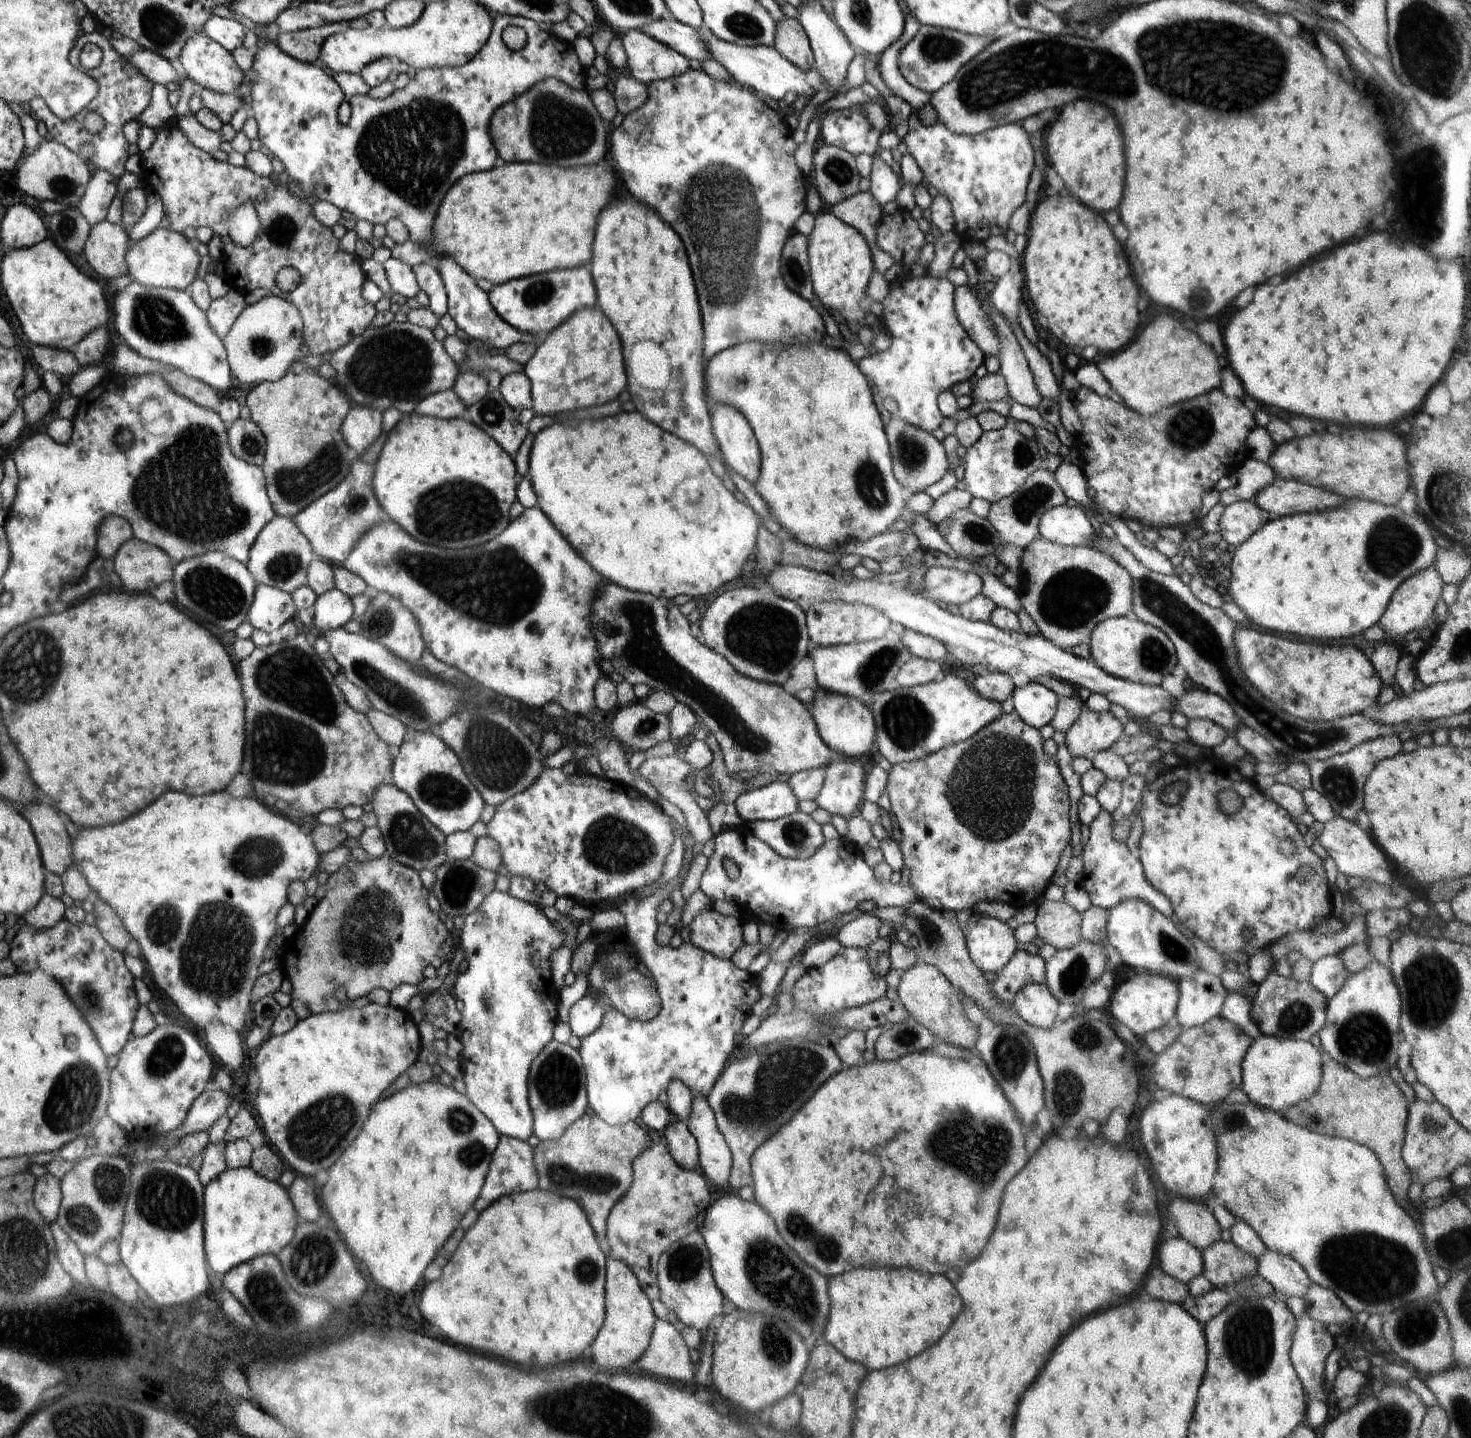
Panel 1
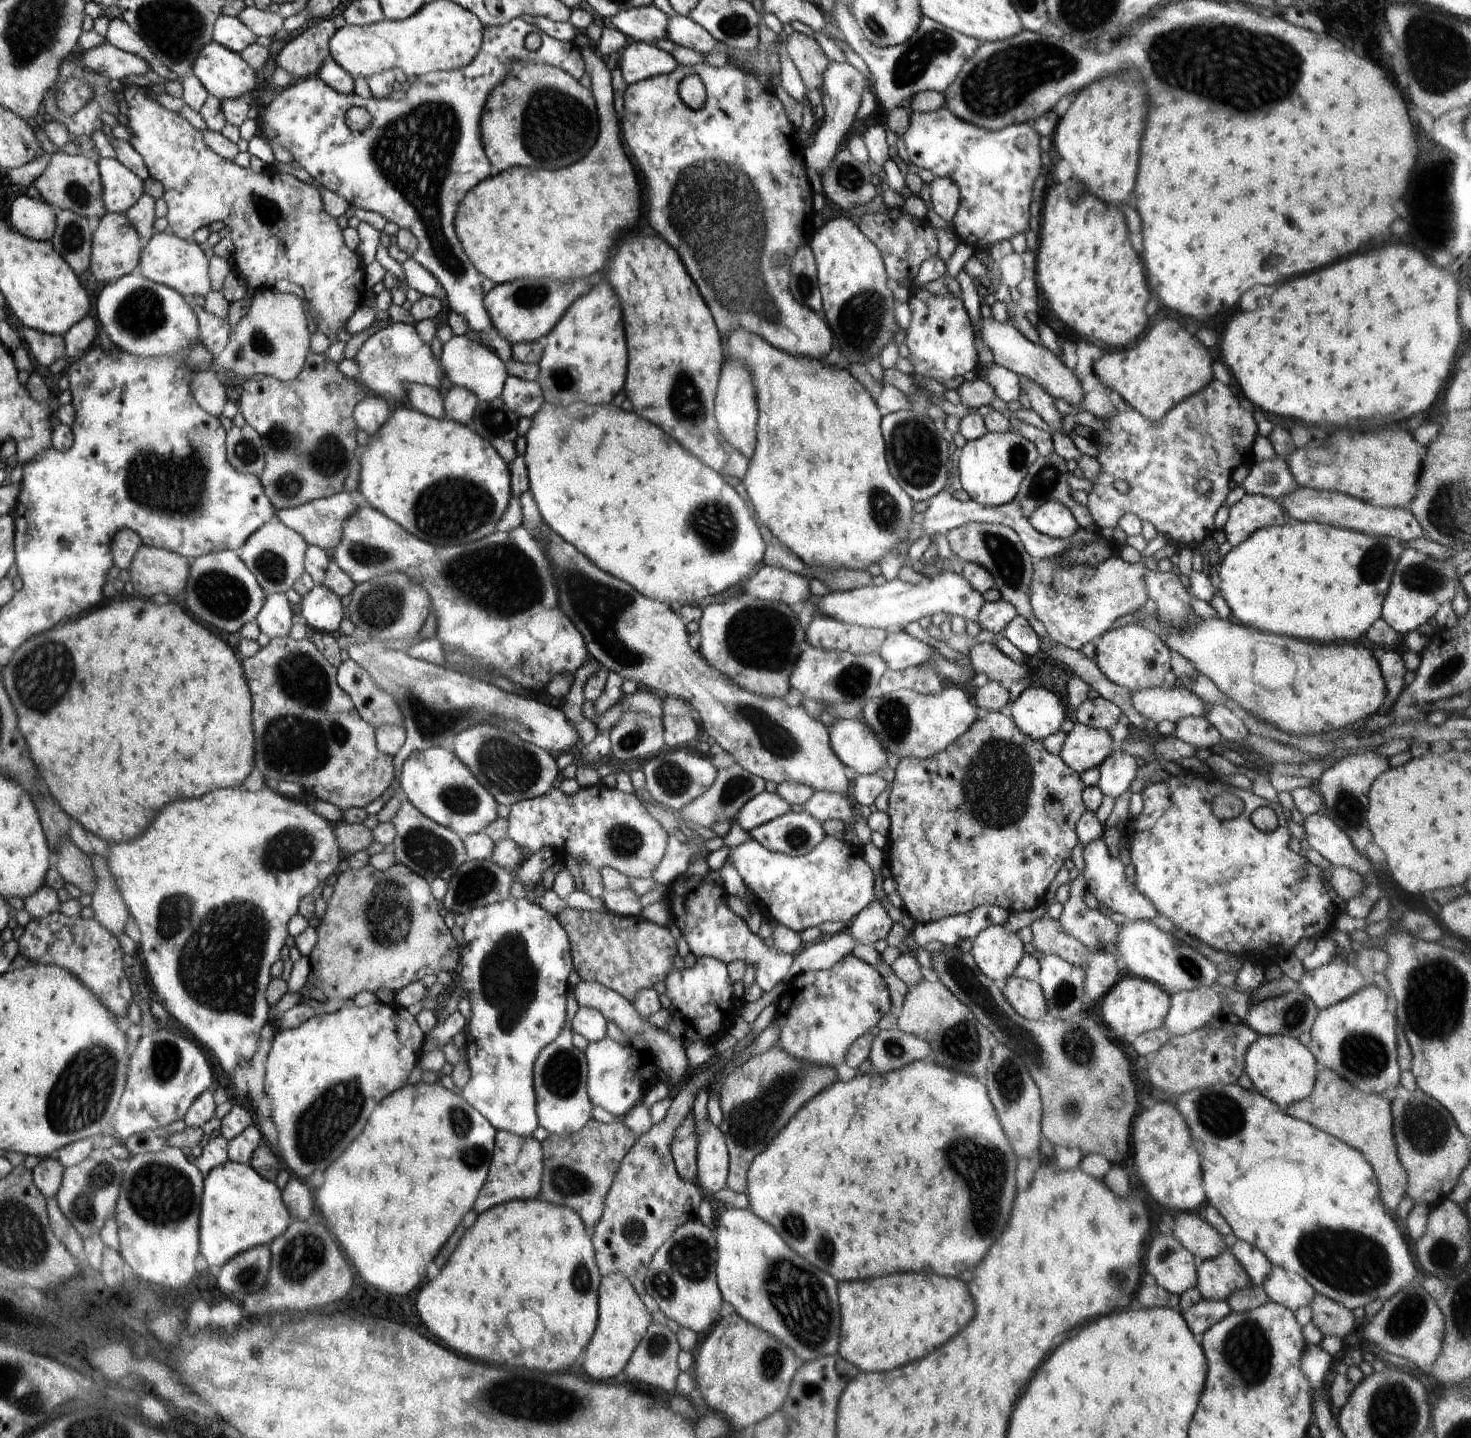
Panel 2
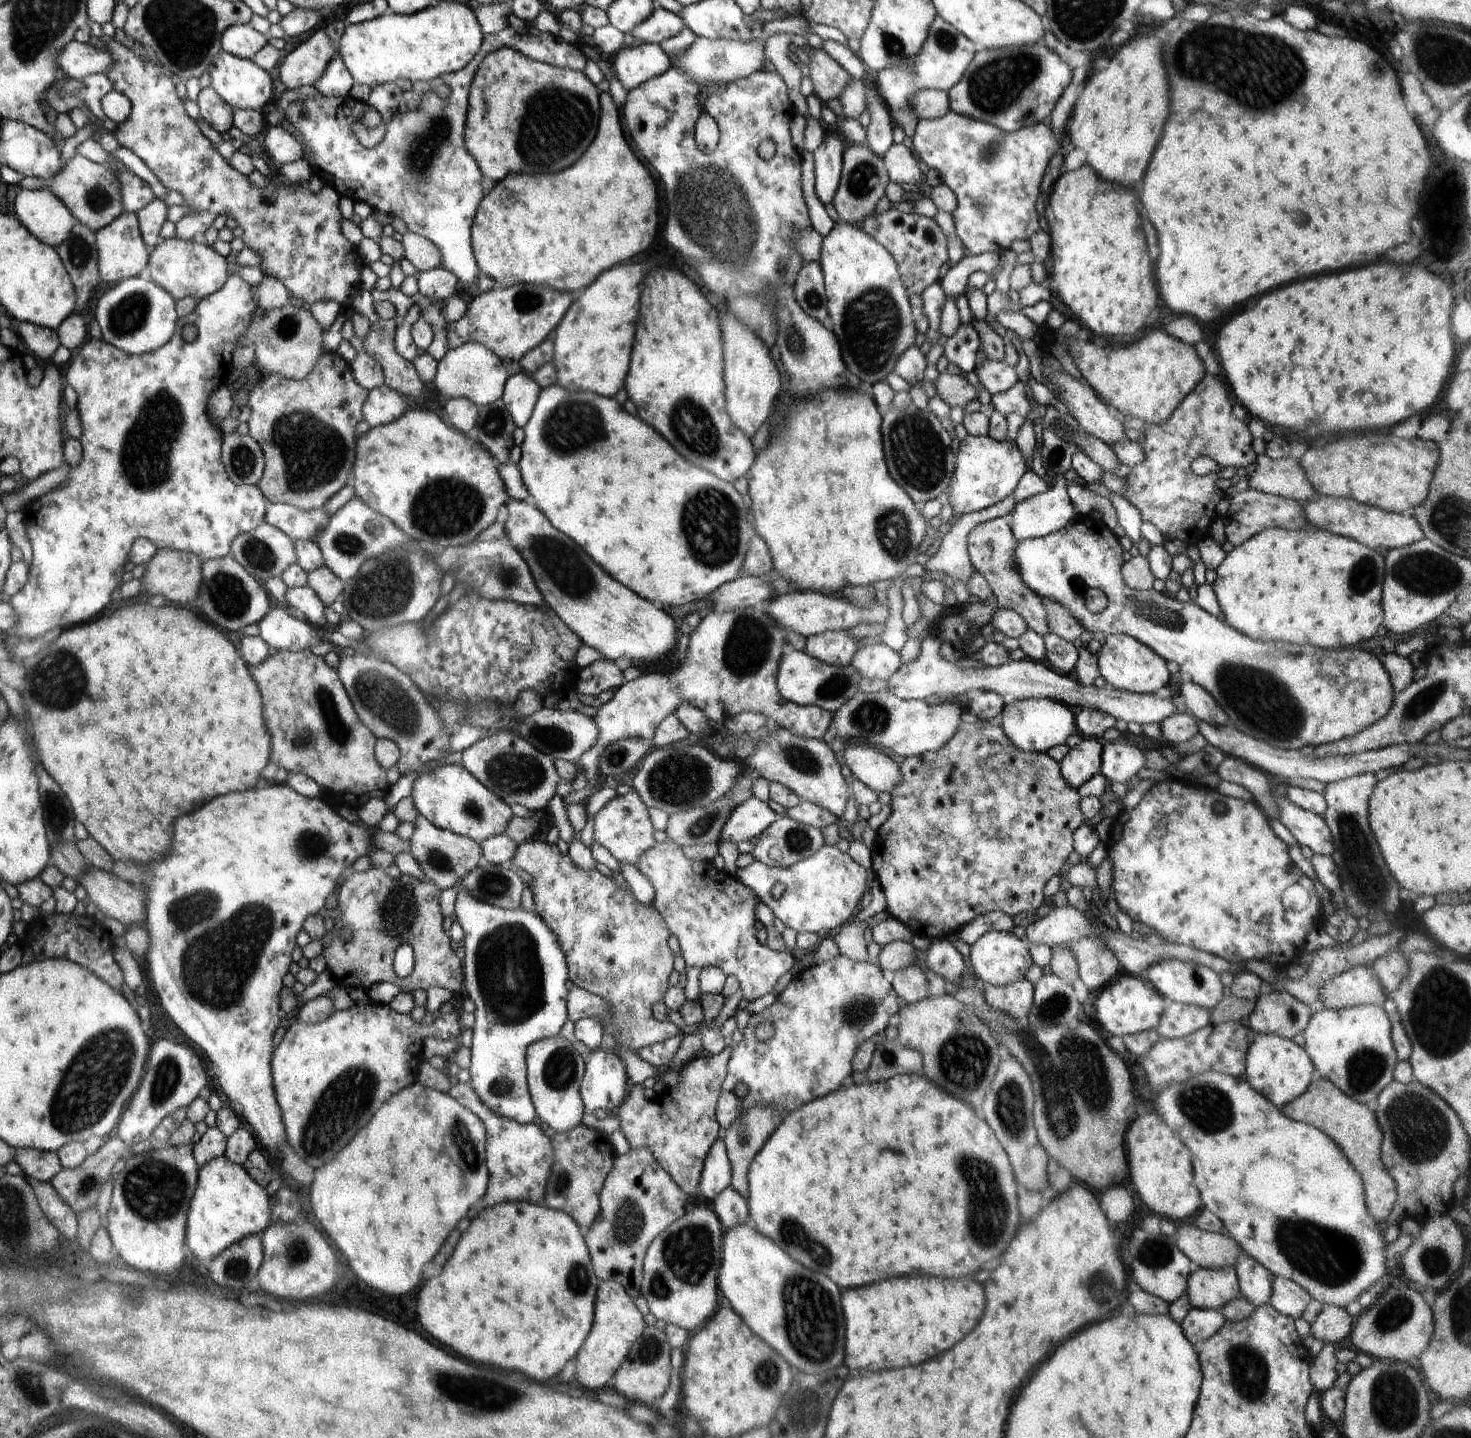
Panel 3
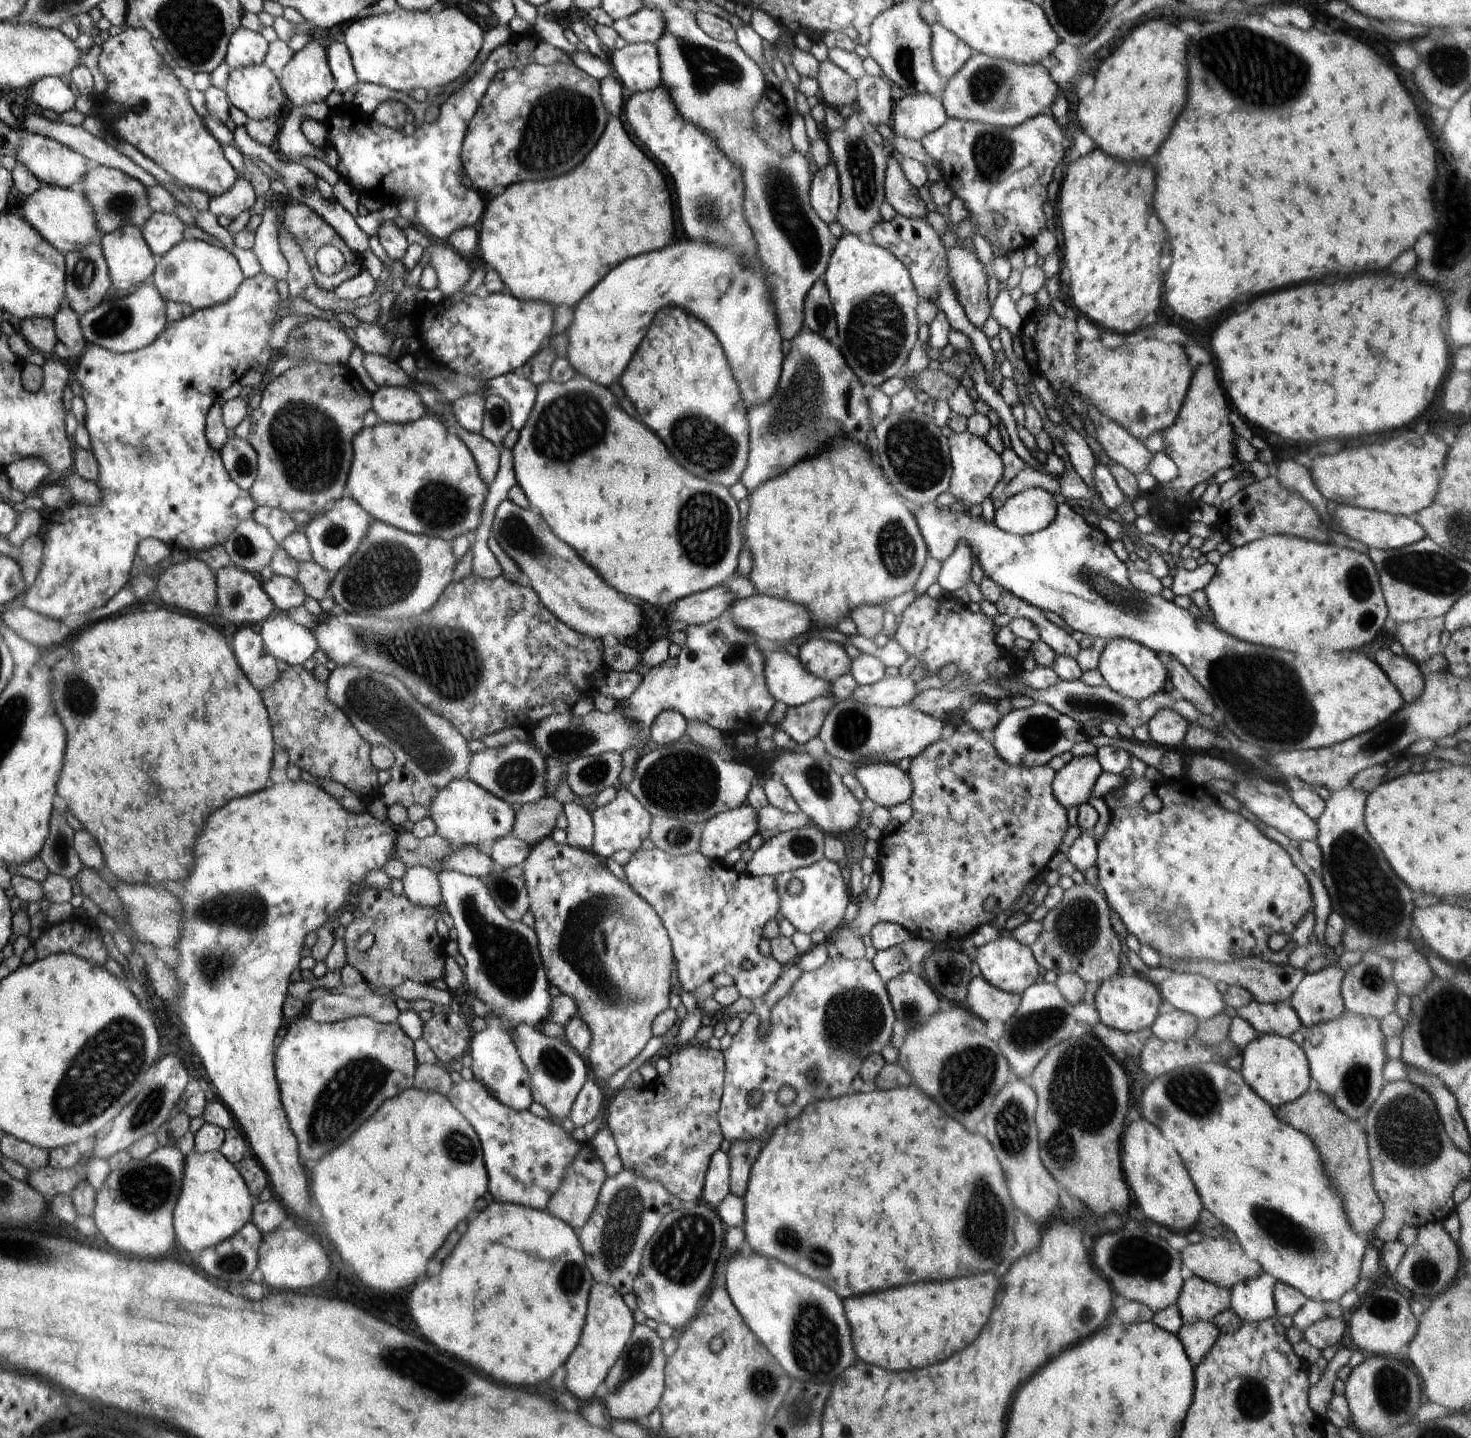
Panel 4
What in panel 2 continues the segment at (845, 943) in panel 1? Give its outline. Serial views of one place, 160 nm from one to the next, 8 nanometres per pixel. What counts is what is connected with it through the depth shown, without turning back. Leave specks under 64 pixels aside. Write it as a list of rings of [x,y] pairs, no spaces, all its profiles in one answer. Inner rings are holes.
[[[872,902],[845,929],[856,944],[873,946],[875,942],[885,940],[892,927],[892,919],[885,908]]]

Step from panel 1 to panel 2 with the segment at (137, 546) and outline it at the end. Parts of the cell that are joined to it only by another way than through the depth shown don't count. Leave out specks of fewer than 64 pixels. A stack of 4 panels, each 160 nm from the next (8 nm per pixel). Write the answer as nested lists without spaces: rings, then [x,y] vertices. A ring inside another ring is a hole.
[[[140,546],[130,564],[131,583],[142,596],[178,596],[186,588],[190,563],[174,552]]]

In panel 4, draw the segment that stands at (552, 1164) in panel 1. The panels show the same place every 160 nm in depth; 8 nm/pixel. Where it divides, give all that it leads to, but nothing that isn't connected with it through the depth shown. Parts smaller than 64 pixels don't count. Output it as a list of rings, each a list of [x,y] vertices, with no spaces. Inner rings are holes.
[[[578,1142],[578,1146],[580,1146],[580,1150],[576,1152],[570,1167],[566,1168],[566,1175],[562,1178],[560,1188],[558,1188],[557,1192],[554,1192],[547,1205],[547,1211],[552,1216],[564,1220],[566,1224],[576,1231],[582,1229],[584,1224],[590,1220],[600,1188],[602,1188],[602,1184],[607,1178],[604,1164],[596,1156],[593,1146],[584,1142]]]

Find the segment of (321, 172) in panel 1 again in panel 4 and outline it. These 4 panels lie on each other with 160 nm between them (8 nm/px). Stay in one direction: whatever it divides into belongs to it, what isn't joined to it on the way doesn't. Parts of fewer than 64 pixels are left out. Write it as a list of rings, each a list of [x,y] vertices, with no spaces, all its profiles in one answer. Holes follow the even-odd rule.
[[[512,34],[506,44],[492,50],[472,80],[462,84],[444,100],[444,104],[440,104],[440,114],[433,123],[393,130],[353,105],[332,108],[323,125],[327,129],[326,147],[337,152],[338,162],[347,170],[346,175],[340,174],[340,179],[350,183],[359,195],[369,196],[383,205],[395,204],[395,198],[401,201],[414,199],[419,229],[442,244],[448,242],[452,232],[477,226],[488,198],[470,186],[462,167],[460,154],[466,130],[478,111],[492,76],[500,70],[528,64],[574,66],[566,52],[538,35]]]

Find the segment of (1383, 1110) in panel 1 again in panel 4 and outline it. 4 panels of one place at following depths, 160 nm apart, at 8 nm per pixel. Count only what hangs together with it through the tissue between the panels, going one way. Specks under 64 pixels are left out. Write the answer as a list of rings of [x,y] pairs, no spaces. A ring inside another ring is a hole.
[[[1320,1090],[1307,1091],[1298,1100],[1276,1107],[1274,1112],[1276,1116],[1280,1116],[1282,1122],[1290,1124],[1292,1128],[1300,1132],[1306,1132],[1314,1140],[1314,1144],[1318,1146],[1318,1154],[1322,1156],[1326,1174],[1330,1176],[1330,1180],[1334,1180],[1334,1188],[1338,1188],[1338,1192],[1344,1198],[1346,1218],[1350,1220],[1352,1228],[1356,1228],[1356,1232],[1362,1237],[1374,1235],[1374,1228],[1378,1227],[1384,1218],[1384,1208],[1374,1188],[1372,1162],[1370,1162],[1370,1152],[1368,1152],[1368,1136],[1363,1128],[1363,1122],[1346,1116],[1346,1112],[1342,1112],[1334,1104],[1333,1099],[1322,1094]]]

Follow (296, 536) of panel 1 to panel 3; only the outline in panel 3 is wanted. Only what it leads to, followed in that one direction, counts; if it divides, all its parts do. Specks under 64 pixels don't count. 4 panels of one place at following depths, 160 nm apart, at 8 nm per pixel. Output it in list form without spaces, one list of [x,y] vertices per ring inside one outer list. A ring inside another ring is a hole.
[[[264,523],[256,526],[254,530],[244,534],[238,534],[232,542],[230,556],[234,558],[257,582],[266,583],[268,578],[280,577],[282,572],[296,564],[296,550],[294,550],[294,540],[270,524]]]

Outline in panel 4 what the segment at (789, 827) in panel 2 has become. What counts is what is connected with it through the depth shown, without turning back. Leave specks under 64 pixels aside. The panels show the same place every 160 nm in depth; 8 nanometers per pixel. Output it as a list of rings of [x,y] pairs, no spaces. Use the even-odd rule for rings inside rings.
[[[810,826],[800,829],[792,829],[766,840],[752,856],[752,860],[741,865],[741,868],[748,875],[758,877],[771,875],[772,877],[784,872],[791,872],[805,868],[819,862],[823,858],[824,833],[817,828]]]

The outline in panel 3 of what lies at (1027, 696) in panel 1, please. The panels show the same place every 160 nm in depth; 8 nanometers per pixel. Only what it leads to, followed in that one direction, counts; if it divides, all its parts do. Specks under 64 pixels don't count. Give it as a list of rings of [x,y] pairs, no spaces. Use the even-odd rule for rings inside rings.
[[[1050,698],[1016,700],[1003,707],[1001,716],[996,722],[1012,745],[1018,746],[1018,750],[1022,752],[1046,752],[1054,746],[1065,744],[1070,735],[1078,733],[1075,710]]]

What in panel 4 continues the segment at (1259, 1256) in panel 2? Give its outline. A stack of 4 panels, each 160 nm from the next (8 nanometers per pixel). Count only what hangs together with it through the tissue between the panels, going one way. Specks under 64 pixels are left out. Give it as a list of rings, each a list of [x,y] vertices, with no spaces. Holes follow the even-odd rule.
[[[1267,1273],[1258,1278],[1240,1280],[1230,1290],[1229,1310],[1243,1323],[1259,1322],[1278,1316],[1273,1290],[1277,1281]]]

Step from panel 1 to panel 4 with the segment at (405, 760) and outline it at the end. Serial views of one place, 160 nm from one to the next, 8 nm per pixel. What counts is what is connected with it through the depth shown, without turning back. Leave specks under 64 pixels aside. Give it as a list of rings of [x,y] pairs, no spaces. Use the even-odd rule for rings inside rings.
[[[469,778],[452,780],[446,788],[436,792],[428,810],[439,836],[456,845],[478,846],[486,840],[500,840],[512,833],[515,824],[513,808]]]

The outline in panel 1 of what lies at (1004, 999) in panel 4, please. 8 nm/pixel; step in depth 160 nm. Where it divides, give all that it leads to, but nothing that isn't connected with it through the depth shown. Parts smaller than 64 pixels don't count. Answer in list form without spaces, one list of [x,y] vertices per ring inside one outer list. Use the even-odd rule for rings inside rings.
[[[1030,983],[1016,993],[1013,1006],[1028,1024],[1049,1029],[1055,1022],[1059,1002],[1044,983]]]

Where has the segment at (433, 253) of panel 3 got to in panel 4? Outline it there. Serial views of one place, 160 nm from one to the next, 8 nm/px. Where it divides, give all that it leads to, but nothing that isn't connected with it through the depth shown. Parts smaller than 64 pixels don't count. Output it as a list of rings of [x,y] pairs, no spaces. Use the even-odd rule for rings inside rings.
[[[435,241],[423,248],[424,256],[429,256],[428,265],[438,276],[438,290],[445,297],[460,293],[460,290],[468,284],[473,269],[458,252],[454,252],[447,244]],[[424,251],[427,252],[424,252]]]

